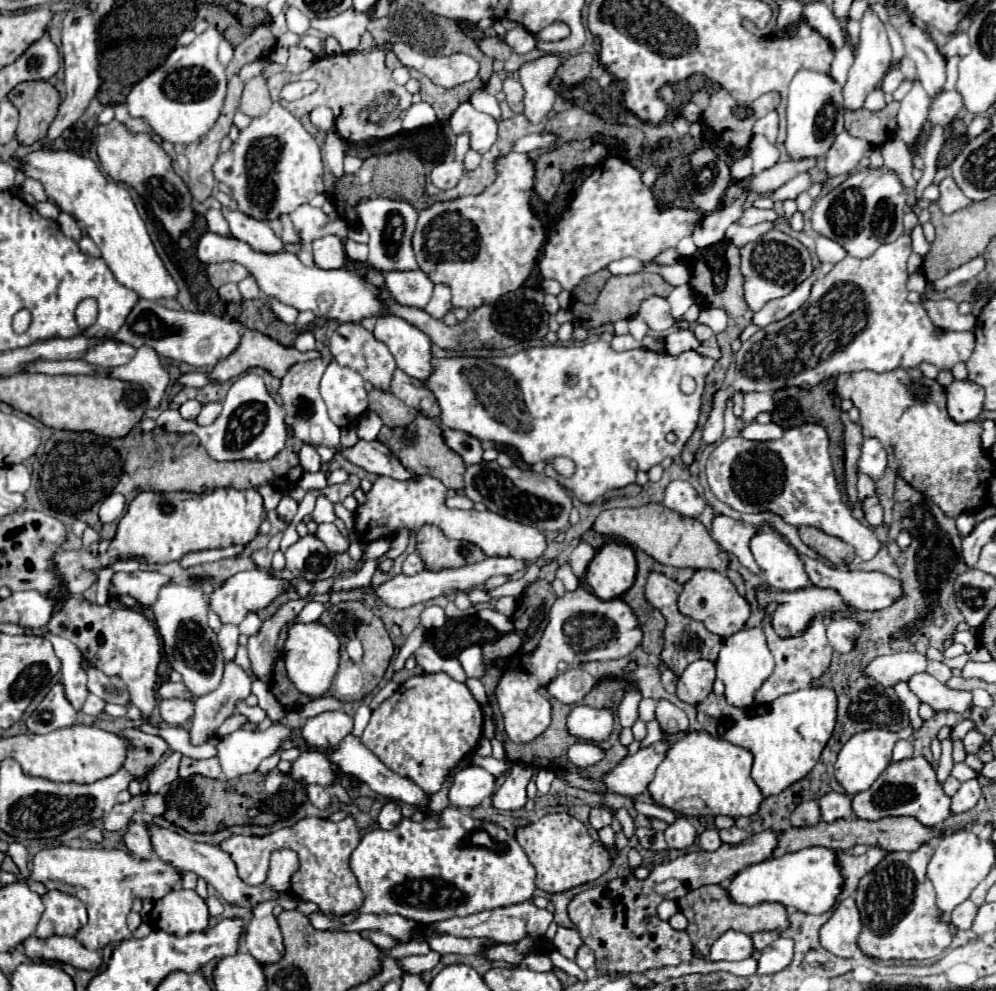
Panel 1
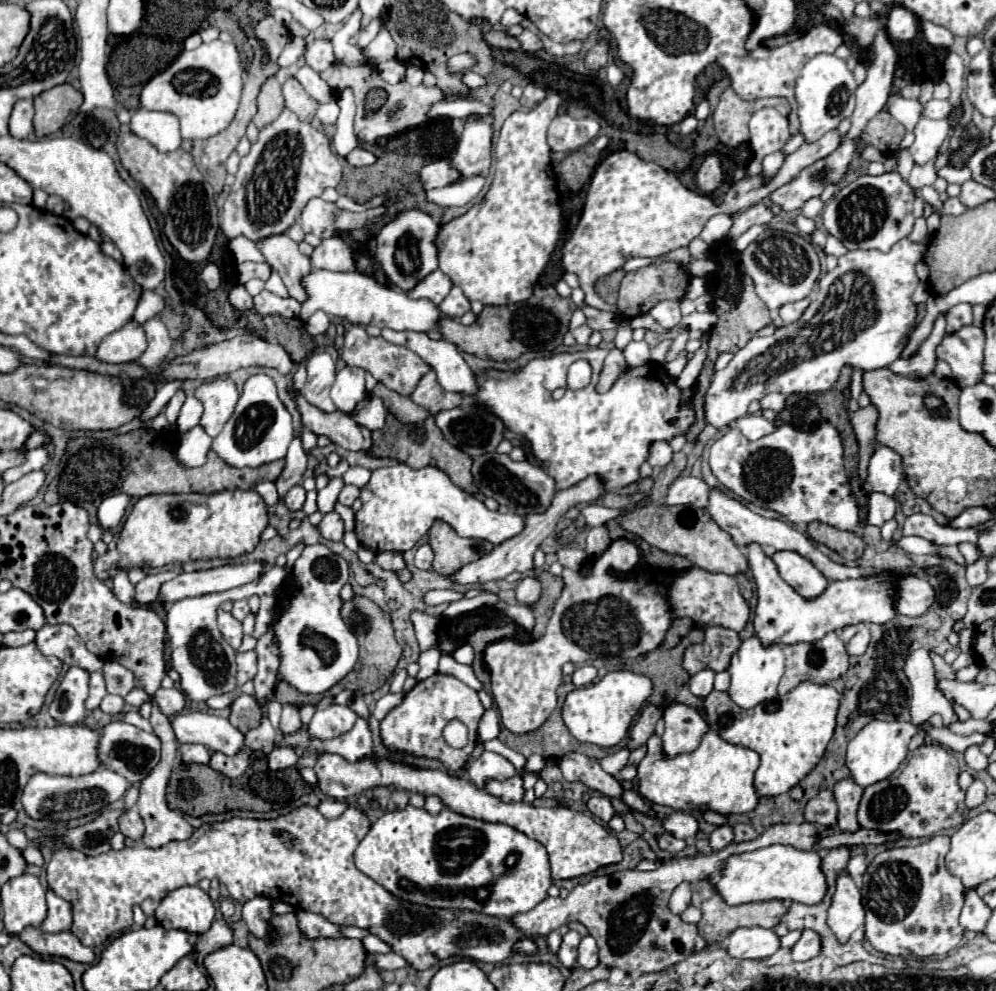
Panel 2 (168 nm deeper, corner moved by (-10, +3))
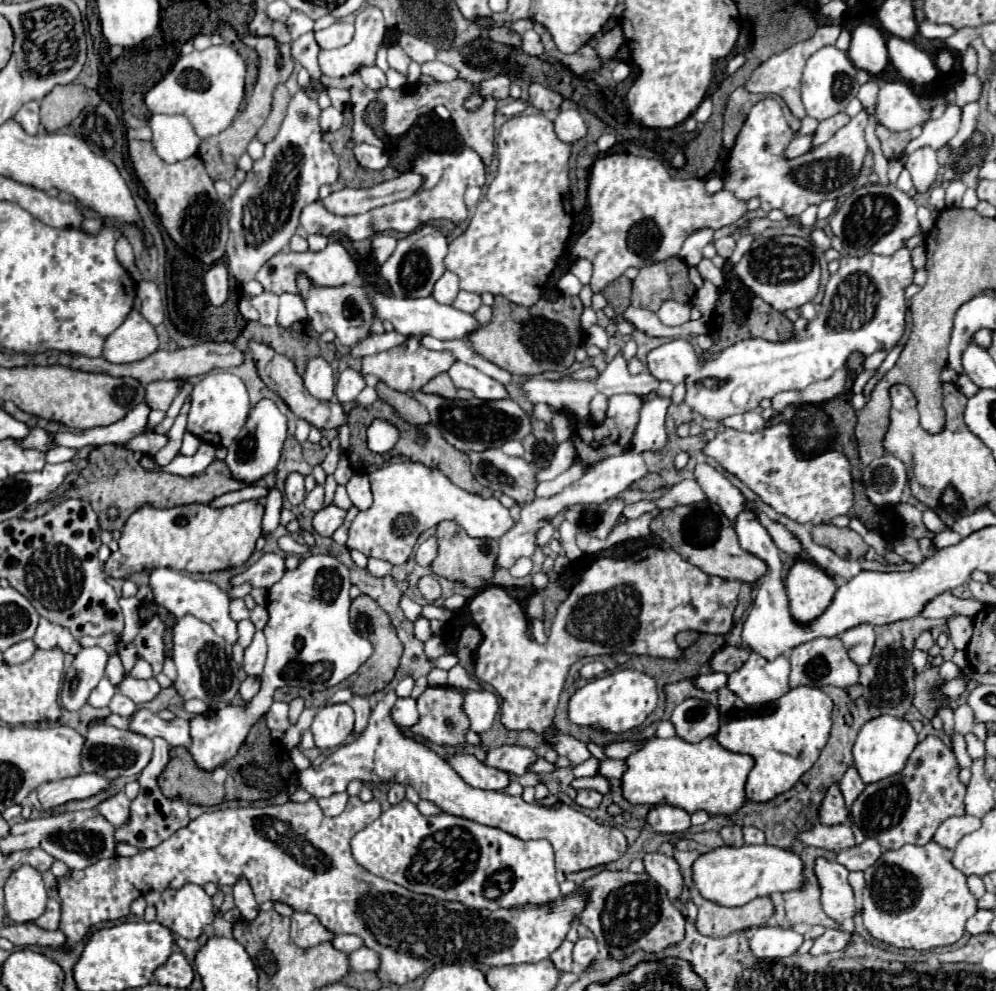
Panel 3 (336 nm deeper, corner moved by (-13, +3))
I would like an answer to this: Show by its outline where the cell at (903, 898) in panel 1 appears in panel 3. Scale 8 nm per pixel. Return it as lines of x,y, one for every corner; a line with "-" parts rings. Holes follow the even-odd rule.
930,841
926,845
904,845
900,849
884,851
880,859
864,871
866,889
864,889
862,919
868,933
874,939
894,945
898,949
916,949
916,951
948,947
960,941
960,937
964,935
966,921
978,911
978,907
976,899
966,887
966,877
952,867
952,855
954,855
952,849
942,847
936,841

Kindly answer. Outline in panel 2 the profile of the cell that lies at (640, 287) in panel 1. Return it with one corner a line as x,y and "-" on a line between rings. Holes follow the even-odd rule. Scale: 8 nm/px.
663,261
659,265
649,265
643,269
637,269
633,273
627,273
621,289
619,289
619,299
617,299
617,309
619,309
619,317
621,319
631,319
637,317
641,313
647,313
649,309
653,309
661,299
683,299
685,289
689,285
689,271
683,269
679,263
673,261

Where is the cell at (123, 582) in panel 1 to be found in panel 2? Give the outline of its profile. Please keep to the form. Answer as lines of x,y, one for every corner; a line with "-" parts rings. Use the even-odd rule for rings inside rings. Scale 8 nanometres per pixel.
241,563
241,565
223,565
209,571
195,571
177,575
173,581
167,581
159,595
167,601
179,601
185,597
201,597
209,593
221,593
245,583
257,581
261,575
263,563

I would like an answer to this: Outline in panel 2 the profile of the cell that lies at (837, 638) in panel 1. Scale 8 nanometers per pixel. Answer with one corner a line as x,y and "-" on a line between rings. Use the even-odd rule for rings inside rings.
865,623
843,627
841,631
837,631
837,635
845,643
849,655
863,655
869,645
869,627

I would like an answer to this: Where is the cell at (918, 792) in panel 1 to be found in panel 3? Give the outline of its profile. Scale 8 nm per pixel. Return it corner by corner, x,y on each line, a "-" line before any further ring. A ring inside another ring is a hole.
928,735
910,753
906,767
878,783
866,785
852,805
852,821
866,837
876,839
884,849
900,849
906,843
926,845
938,825
950,817
966,815
966,785
958,779
960,765
952,749
936,735

